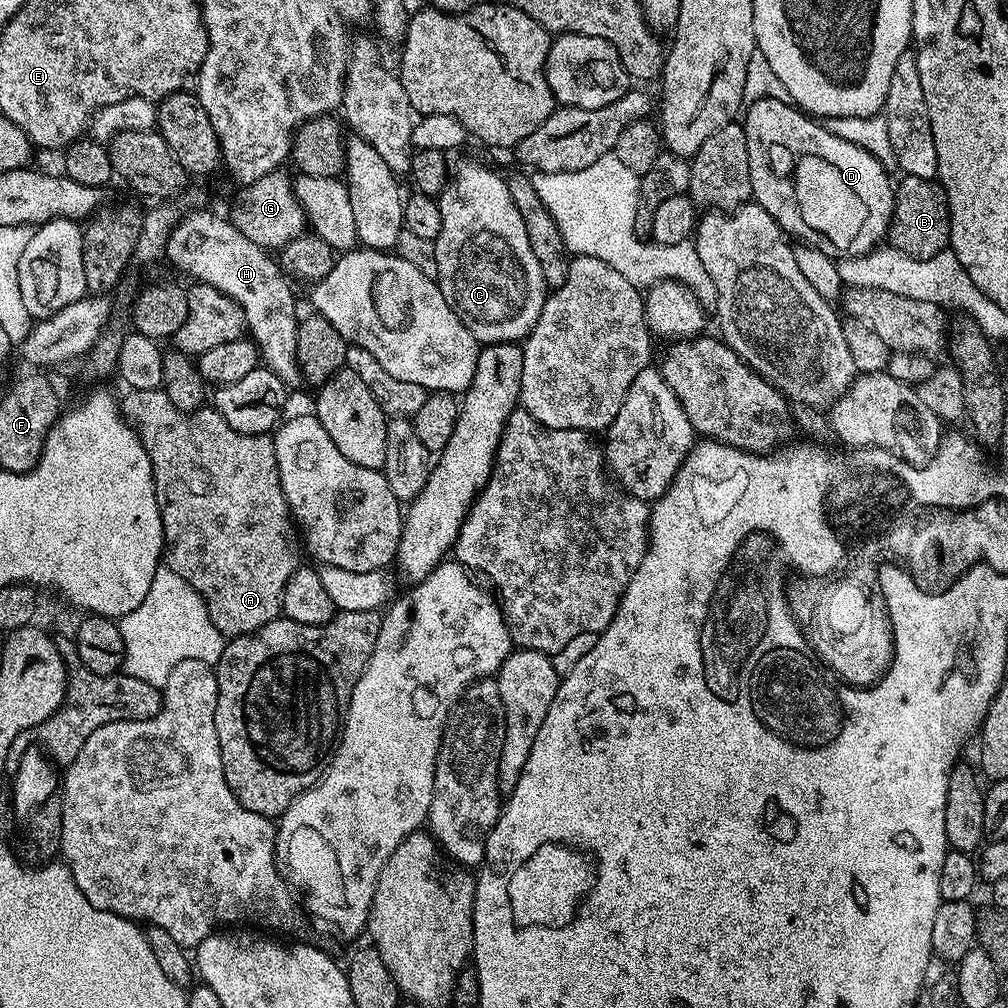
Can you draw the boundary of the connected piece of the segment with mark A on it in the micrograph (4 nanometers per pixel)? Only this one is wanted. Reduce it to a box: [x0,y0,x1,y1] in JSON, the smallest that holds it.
[122,388,302,638]

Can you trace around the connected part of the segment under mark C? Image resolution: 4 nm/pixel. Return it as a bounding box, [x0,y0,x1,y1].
[435,164,546,344]

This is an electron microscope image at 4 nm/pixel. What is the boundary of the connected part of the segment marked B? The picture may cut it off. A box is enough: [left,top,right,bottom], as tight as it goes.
[887,175,950,260]

